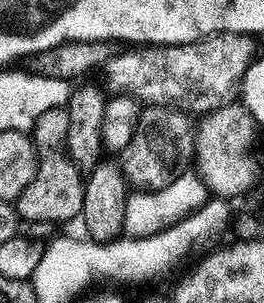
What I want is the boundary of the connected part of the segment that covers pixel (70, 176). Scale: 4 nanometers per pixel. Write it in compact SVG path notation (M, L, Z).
M65 107L44 111L40 119L36 119L32 130L34 146L38 152L38 170L18 196L16 208L23 222L39 220L61 226L61 221L70 221L79 216L84 203L84 177L66 153L68 139L68 111Z

